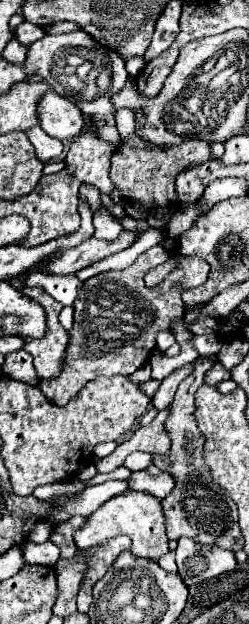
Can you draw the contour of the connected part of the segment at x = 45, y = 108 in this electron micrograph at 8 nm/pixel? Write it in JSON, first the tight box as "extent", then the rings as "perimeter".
{"extent":[39,91,87,141],"perimeter":[[[53,91],[45,93],[39,103],[39,119],[45,133],[61,141],[75,139],[87,125],[87,117],[81,113],[81,109]]]}

